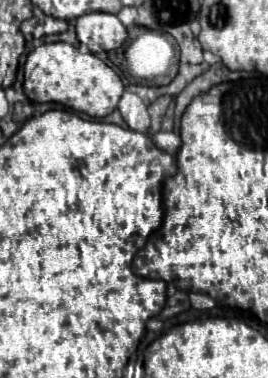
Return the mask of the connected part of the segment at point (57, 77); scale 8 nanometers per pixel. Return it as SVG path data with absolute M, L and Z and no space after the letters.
M67 42L41 44L27 56L23 88L31 102L59 102L71 110L85 112L91 118L111 114L123 94L123 82L117 72L113 72L95 54L83 53Z

